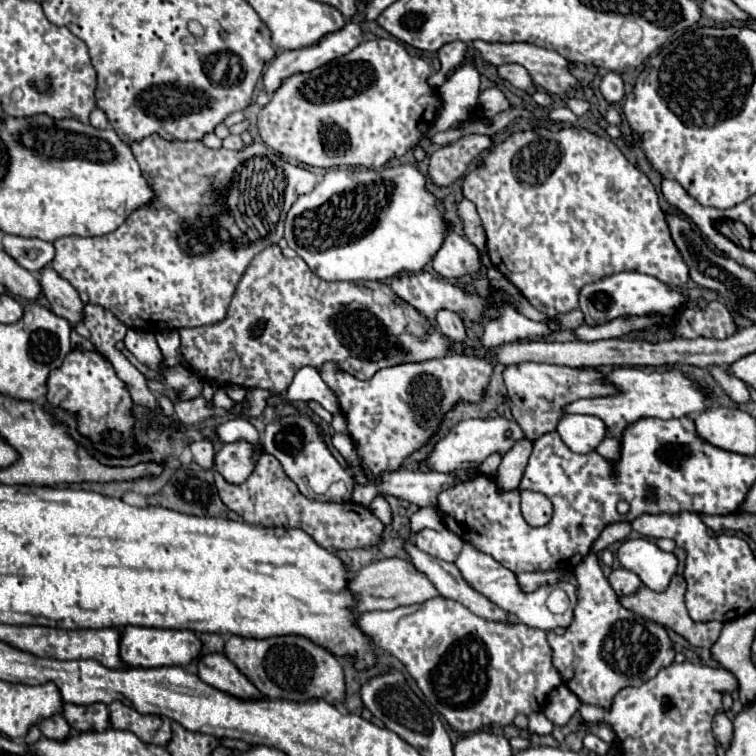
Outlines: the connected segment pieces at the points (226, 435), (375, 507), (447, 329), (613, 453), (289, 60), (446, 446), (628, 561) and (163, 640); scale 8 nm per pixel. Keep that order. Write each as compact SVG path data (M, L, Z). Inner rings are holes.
M232 418L218 426L218 440L220 442L234 442L234 440L248 440L260 446L260 438L256 428L246 418Z
M378 496L378 498L370 504L370 510L372 510L384 524L390 524L392 512L390 512L390 506L388 506L388 502L384 500L384 496Z
M438 310L438 314L436 314L436 328L446 338L450 338L452 342L464 342L466 340L462 318L456 312L452 312L452 310Z
M606 432L606 438L598 444L596 452L602 454L604 458L608 458L608 460L616 460L618 454L620 454L620 442L618 442L618 438L612 432Z
M348 22L344 30L338 30L336 34L328 34L324 42L318 42L316 46L310 46L308 50L286 50L270 62L266 74L264 74L264 90L272 96L286 78L294 74L312 72L344 54L348 50L356 48L362 40L362 28L356 22Z
M486 418L486 420L462 420L458 422L442 440L438 440L424 460L424 464L434 472L456 472L456 470L474 470L482 464L482 460L488 454L494 454L500 450L500 454L506 454L516 440L524 438L524 432L516 422L510 422L506 418ZM504 430L512 430L512 438L504 438Z
M644 538L626 540L618 550L618 560L654 592L666 590L678 566L674 554L662 552L654 542Z
M126 626L120 638L120 660L128 666L158 668L158 666L184 666L198 656L202 644L192 630L170 630L170 628L146 628Z

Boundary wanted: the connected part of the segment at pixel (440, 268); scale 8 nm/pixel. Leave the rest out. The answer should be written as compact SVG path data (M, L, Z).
M450 232L444 240L444 246L438 250L436 258L432 260L432 268L446 280L456 280L466 274L474 276L480 274L482 262L478 248L468 242L464 236Z

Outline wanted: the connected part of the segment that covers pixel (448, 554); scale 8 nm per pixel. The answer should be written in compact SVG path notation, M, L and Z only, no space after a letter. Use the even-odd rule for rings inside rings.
M426 528L426 530L418 532L414 540L422 552L426 552L434 558L440 558L444 562L454 562L464 546L464 542L460 538L456 538L456 534L452 534L450 530L436 532L436 530Z

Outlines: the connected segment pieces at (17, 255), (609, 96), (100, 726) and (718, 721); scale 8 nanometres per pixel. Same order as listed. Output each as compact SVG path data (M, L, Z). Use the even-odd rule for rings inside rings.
M4 236L4 250L32 274L40 274L54 260L54 244L40 238L22 238L22 236Z
M608 72L608 74L602 78L602 82L600 82L600 92L602 92L602 96L606 98L606 102L616 104L618 100L624 98L622 78L620 78L616 72Z
M64 704L62 716L78 732L80 730L106 730L110 726L106 704L90 704L90 706Z
M718 712L718 714L714 716L712 730L714 730L714 738L716 738L724 748L728 748L730 738L732 738L732 722L728 720L728 716L726 716L724 712Z

